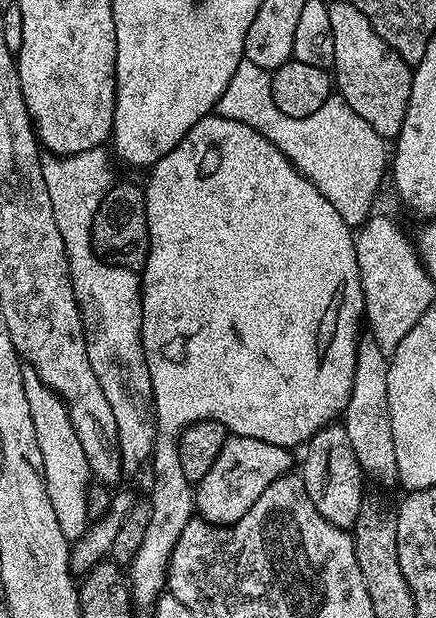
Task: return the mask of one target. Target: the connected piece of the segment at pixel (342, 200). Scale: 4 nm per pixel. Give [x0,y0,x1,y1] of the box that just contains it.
[214,65,389,227]

